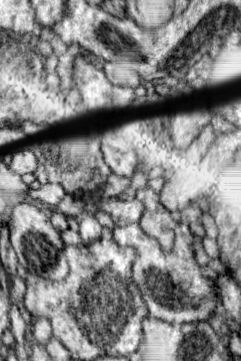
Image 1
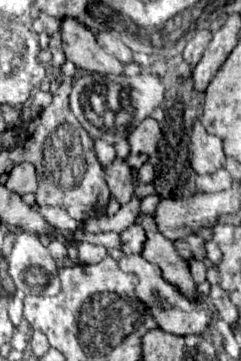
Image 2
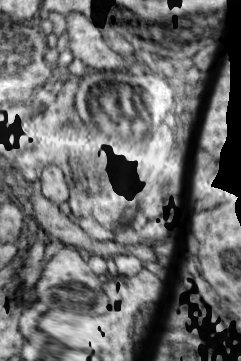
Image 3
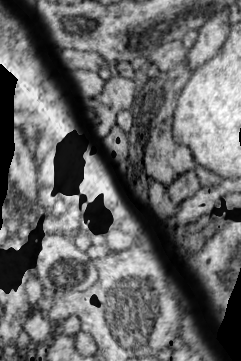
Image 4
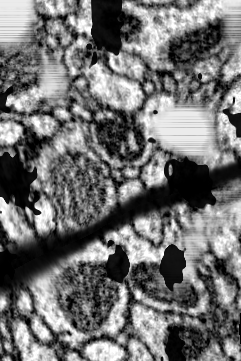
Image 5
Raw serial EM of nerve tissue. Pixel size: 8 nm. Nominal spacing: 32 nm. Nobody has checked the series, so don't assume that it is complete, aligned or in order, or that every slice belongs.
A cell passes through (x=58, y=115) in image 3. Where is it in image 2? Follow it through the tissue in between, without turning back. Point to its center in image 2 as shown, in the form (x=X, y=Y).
(x=53, y=140)

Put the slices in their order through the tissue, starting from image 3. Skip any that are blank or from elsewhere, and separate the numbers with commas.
3, 2, 1, 5, 4

